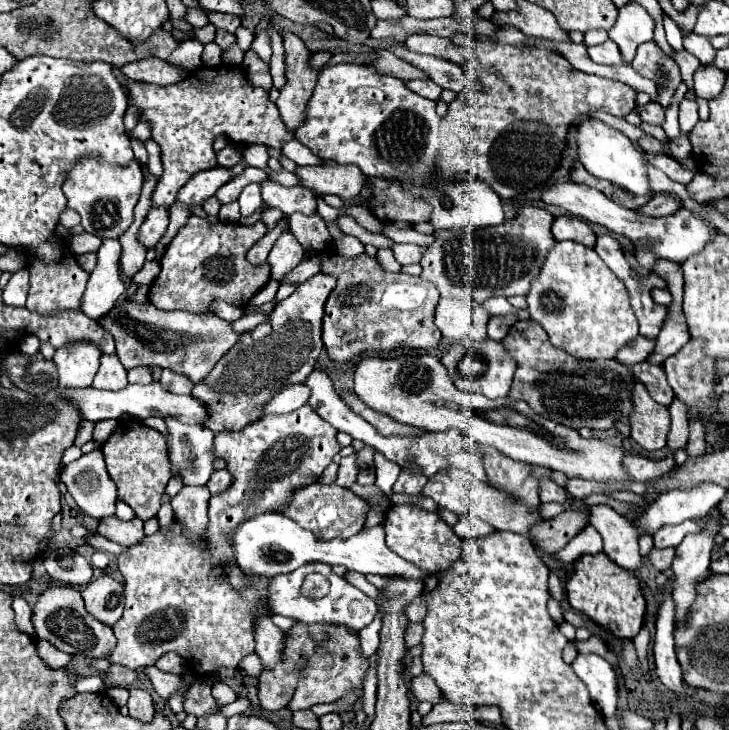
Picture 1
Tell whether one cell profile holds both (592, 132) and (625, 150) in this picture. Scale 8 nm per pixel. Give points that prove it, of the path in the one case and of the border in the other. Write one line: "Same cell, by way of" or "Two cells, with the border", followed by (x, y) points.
Same cell, by way of (591, 133)

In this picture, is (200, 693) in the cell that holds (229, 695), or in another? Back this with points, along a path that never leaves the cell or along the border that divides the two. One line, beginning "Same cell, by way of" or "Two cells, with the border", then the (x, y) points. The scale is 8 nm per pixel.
Two cells, with the border (212, 685), (211, 693), (212, 696), (216, 699), (216, 702), (219, 703), (219, 706)

